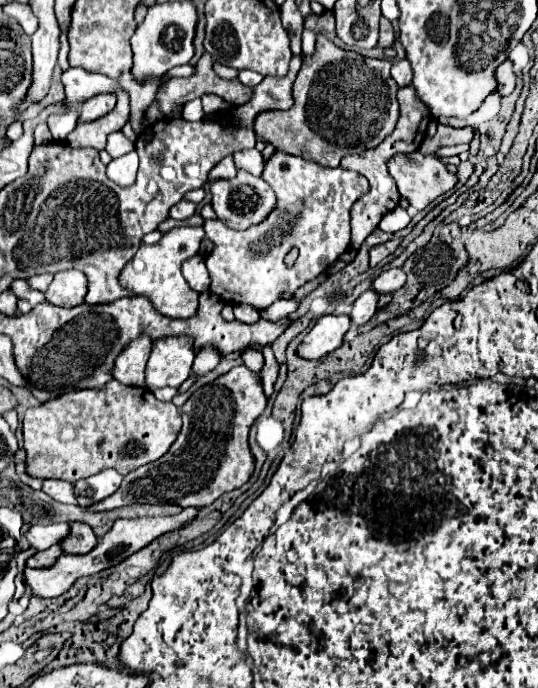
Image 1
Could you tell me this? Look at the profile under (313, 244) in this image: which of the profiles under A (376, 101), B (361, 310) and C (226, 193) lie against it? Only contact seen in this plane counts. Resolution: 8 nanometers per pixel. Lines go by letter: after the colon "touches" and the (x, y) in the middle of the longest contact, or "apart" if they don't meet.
A: touches (307, 159)
B: apart
C: touches (262, 219)

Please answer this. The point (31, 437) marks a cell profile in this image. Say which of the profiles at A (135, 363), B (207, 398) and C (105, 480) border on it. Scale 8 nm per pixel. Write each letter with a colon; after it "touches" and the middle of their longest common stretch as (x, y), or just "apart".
A: touches (128, 384)
B: touches (166, 451)
C: touches (100, 471)

